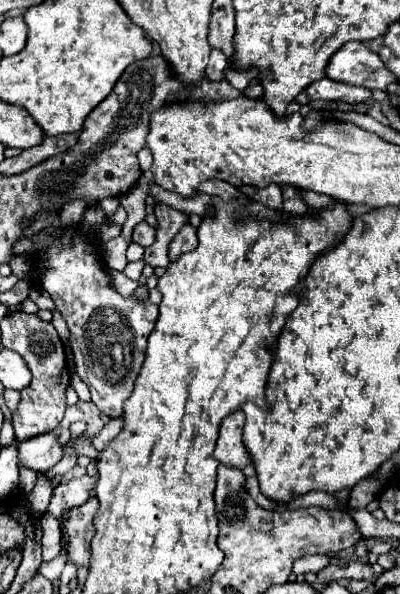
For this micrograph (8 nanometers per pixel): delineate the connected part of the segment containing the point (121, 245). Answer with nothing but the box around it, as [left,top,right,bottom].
[104,235,130,271]

